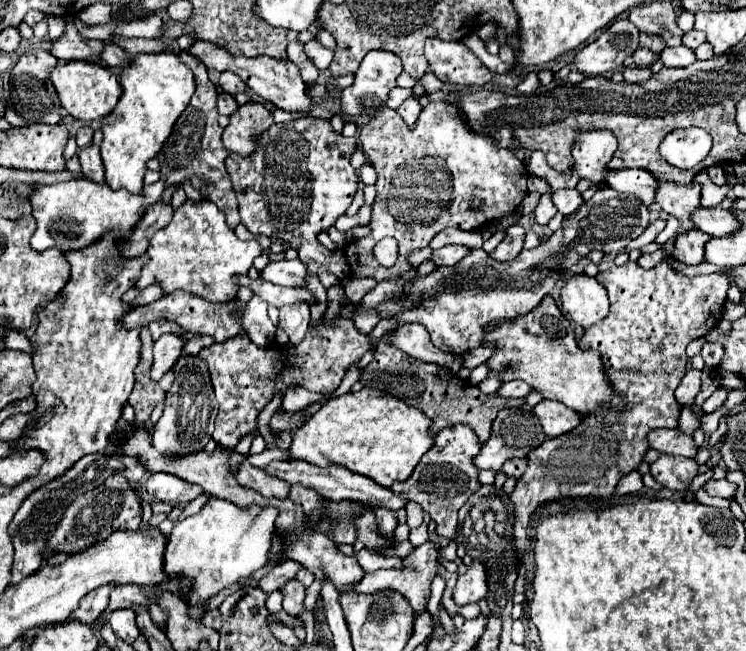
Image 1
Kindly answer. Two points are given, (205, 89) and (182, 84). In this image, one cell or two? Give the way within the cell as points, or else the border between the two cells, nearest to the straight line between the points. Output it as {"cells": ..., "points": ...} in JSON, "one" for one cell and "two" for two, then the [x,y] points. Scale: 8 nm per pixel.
{"cells":"two","points":[[182,113],[188,107],[188,103],[195,93],[195,81],[192,70],[189,70],[189,67],[182,63],[180,57]]}

